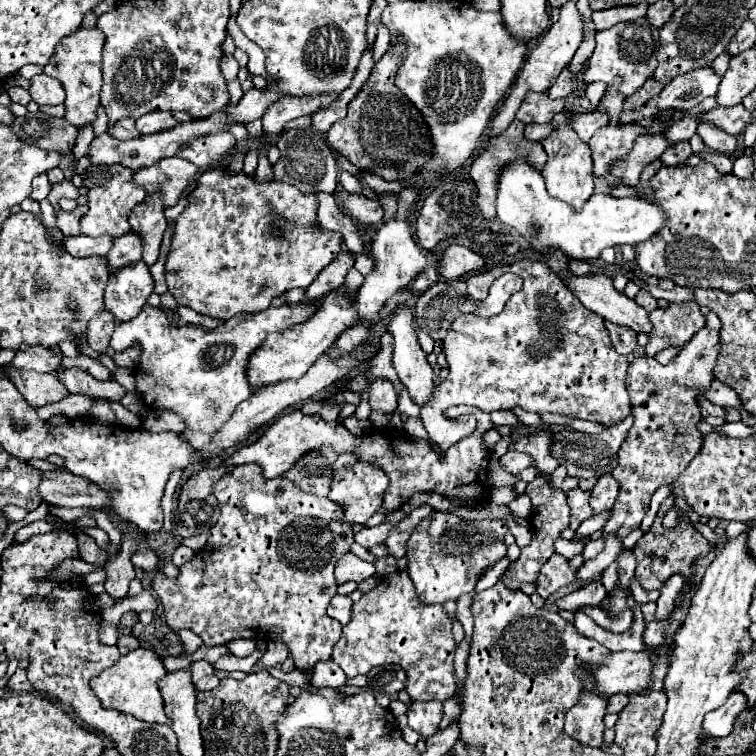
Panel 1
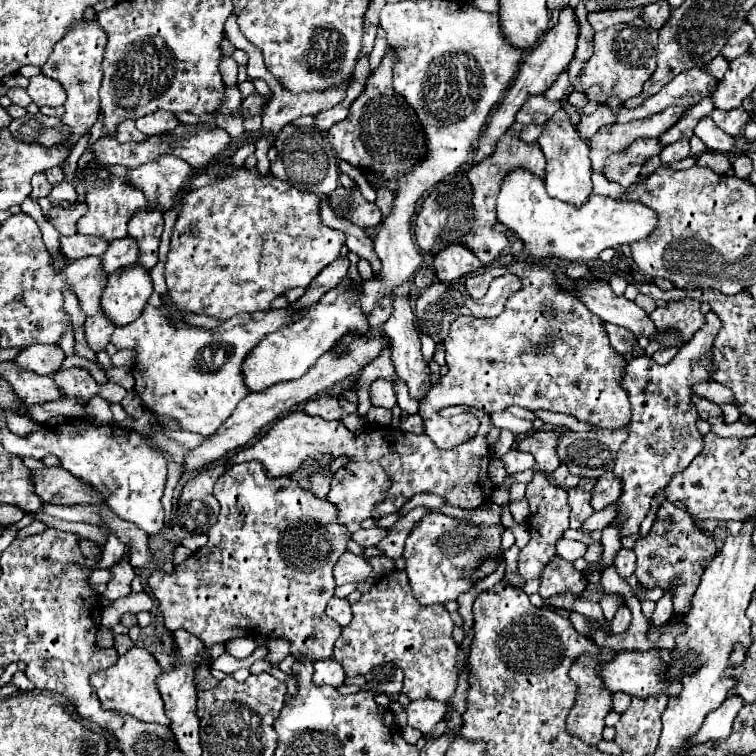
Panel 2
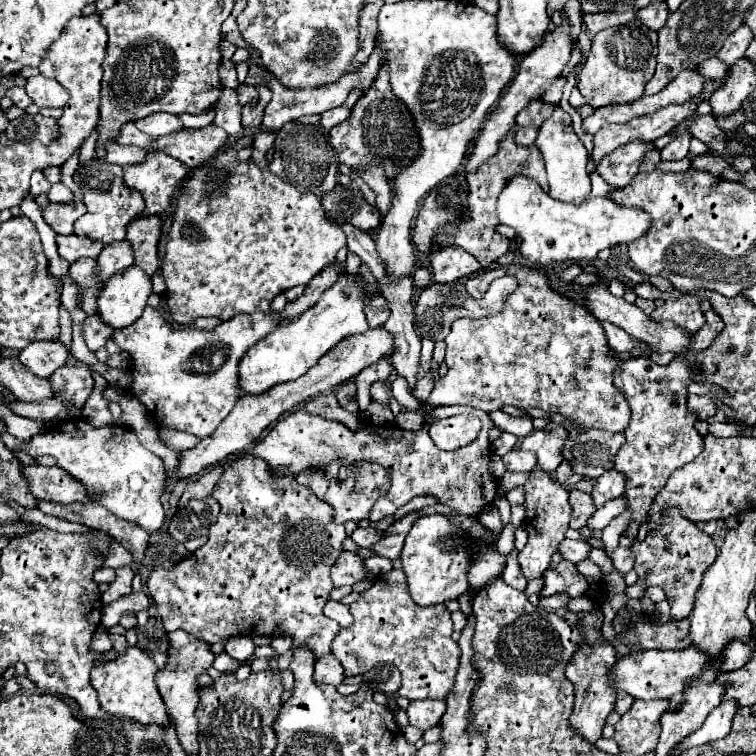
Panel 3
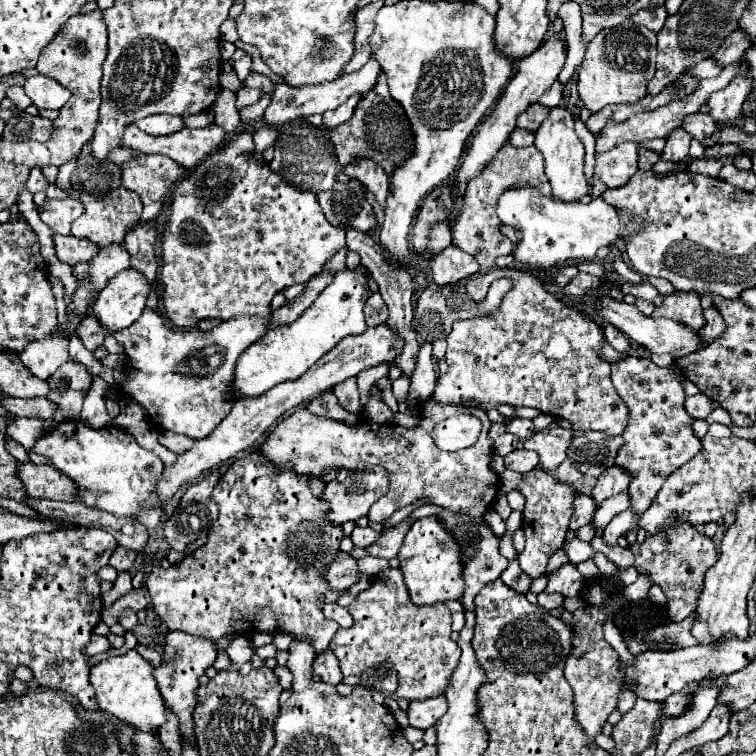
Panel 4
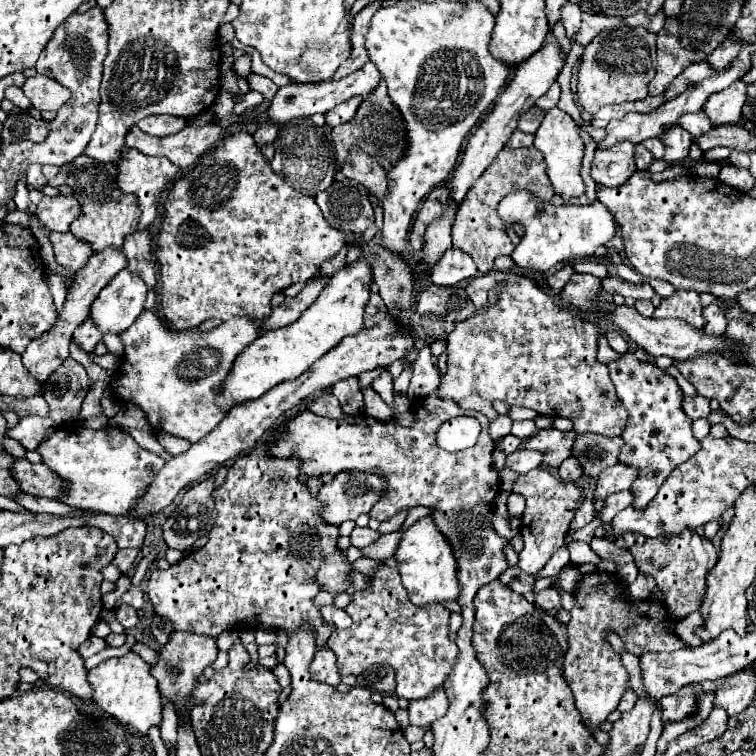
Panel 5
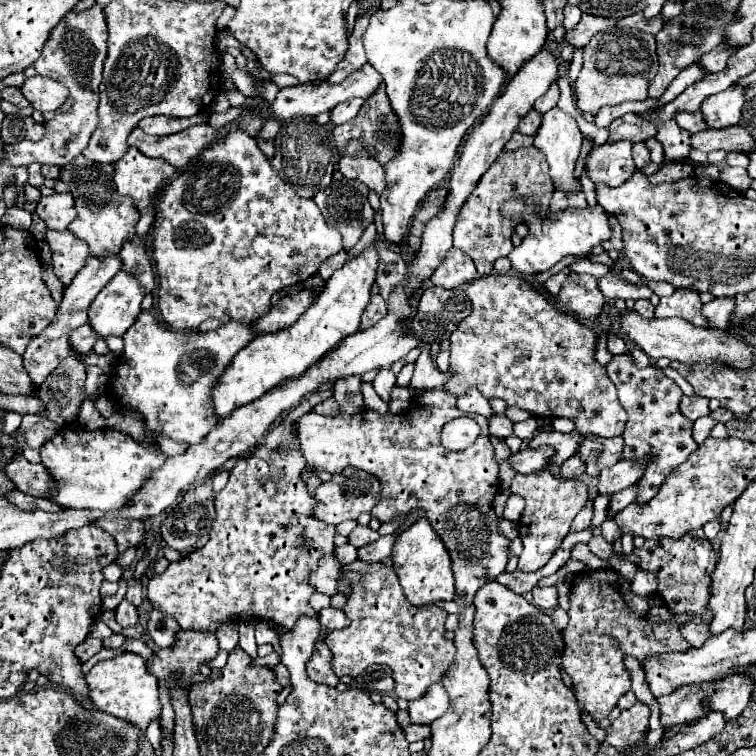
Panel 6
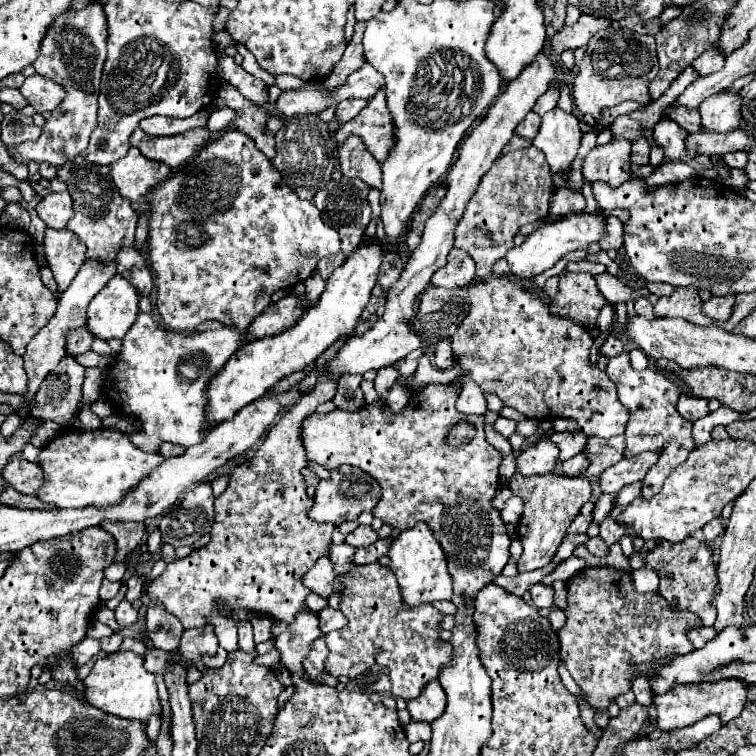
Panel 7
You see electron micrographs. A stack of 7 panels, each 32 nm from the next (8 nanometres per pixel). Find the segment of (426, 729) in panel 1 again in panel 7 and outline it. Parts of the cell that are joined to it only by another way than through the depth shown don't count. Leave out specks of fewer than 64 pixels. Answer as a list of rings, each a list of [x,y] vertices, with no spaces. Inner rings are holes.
[[[432,680],[424,686],[418,698],[408,700],[408,712],[416,722],[432,722],[440,712],[444,712],[444,690],[438,680]]]

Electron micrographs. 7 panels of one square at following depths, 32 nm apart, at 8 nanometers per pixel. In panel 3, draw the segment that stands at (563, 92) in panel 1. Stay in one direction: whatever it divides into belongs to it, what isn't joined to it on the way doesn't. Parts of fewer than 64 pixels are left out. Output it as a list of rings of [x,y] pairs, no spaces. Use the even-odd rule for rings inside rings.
[[[558,78],[558,80],[548,88],[548,92],[544,92],[544,94],[542,94],[542,98],[540,98],[540,100],[544,100],[546,104],[558,104],[558,102],[560,102],[560,98],[562,98],[564,84],[566,84],[566,80],[564,80],[564,78]]]

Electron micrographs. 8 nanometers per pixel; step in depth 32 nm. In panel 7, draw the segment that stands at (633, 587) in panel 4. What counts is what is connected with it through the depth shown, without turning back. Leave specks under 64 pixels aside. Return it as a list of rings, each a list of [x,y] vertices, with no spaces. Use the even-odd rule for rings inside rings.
[[[644,566],[640,570],[634,570],[632,578],[634,578],[634,586],[636,586],[638,592],[658,592],[660,578],[652,568]]]

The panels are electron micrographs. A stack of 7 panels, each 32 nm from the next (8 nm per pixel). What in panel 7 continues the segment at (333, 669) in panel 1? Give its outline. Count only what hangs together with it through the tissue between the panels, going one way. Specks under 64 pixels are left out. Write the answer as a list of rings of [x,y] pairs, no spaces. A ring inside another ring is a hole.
[[[318,636],[312,642],[312,648],[310,648],[308,656],[304,658],[304,670],[316,680],[320,680],[320,682],[330,682],[332,680],[332,684],[328,684],[328,686],[336,686],[338,680],[324,670],[326,656],[328,656],[328,648],[326,648],[326,642],[324,642],[324,636]]]

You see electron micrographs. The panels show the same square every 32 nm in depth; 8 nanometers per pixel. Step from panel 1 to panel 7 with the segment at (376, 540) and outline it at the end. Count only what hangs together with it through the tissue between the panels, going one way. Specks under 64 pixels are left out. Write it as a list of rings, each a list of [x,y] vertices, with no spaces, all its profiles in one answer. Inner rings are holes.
[[[358,526],[354,532],[346,536],[346,544],[360,548],[360,546],[370,546],[372,542],[378,540],[378,532],[372,526]]]

